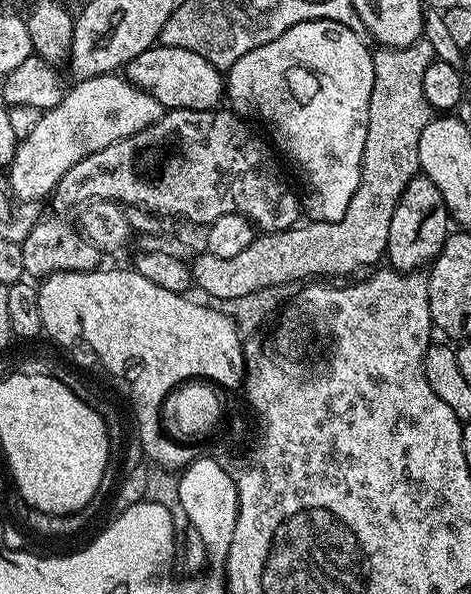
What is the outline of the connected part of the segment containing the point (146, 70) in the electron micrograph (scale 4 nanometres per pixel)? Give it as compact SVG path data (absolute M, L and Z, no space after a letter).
M156 43L154 48L137 54L137 58L128 62L125 75L131 83L145 90L145 94L157 98L164 110L184 108L194 112L210 112L220 107L225 96L224 73L201 58L201 54L193 54L193 50L181 50L177 46Z

